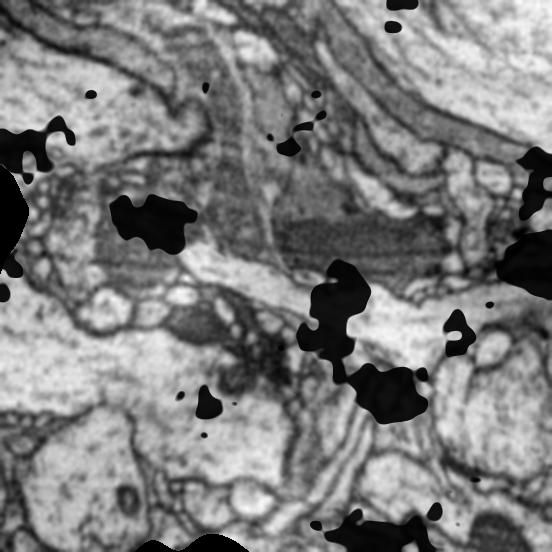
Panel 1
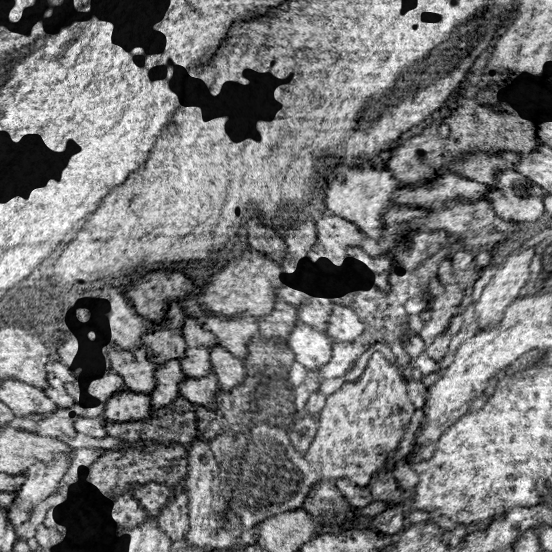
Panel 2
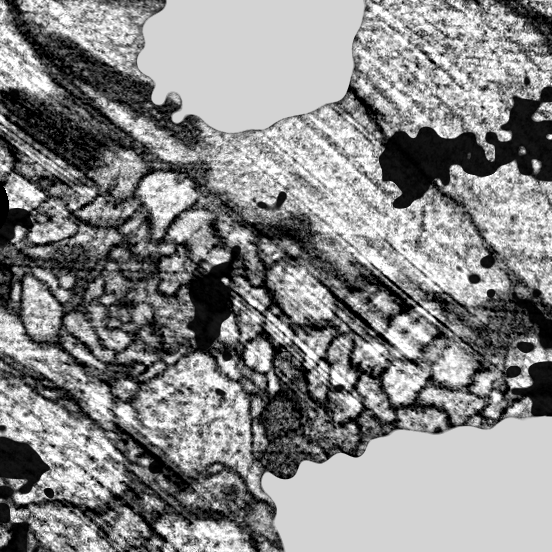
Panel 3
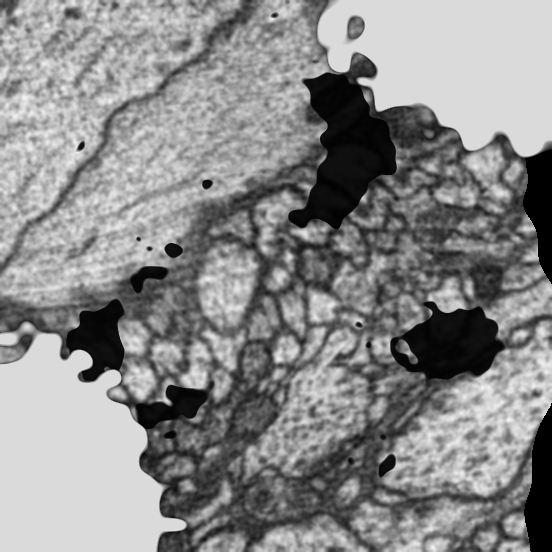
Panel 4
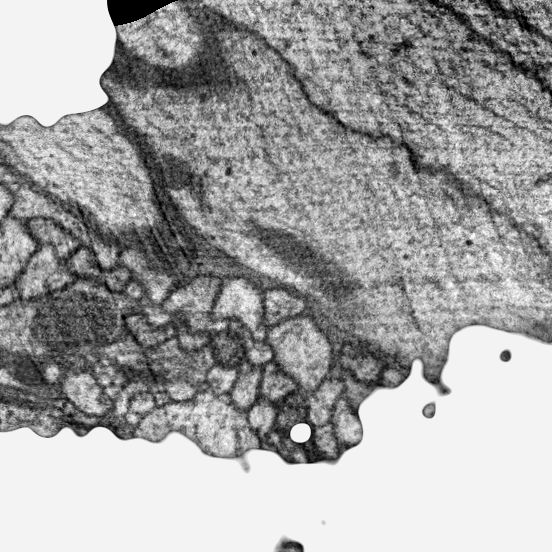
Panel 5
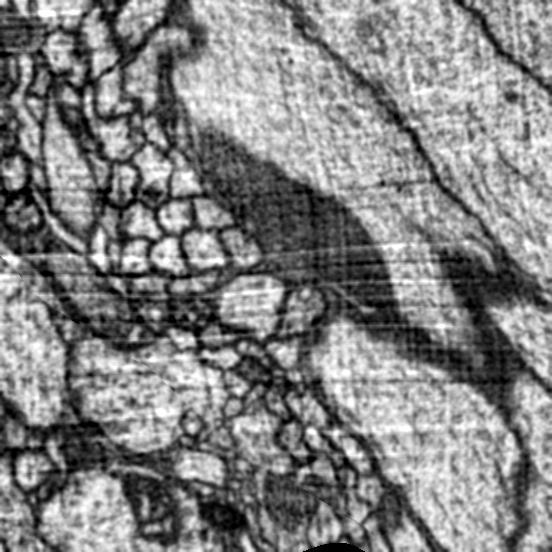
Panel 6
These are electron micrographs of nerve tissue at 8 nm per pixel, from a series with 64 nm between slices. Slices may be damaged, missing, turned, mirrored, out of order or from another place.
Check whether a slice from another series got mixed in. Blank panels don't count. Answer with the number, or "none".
1

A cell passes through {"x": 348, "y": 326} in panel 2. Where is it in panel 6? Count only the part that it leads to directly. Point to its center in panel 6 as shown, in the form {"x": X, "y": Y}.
{"x": 237, "y": 385}

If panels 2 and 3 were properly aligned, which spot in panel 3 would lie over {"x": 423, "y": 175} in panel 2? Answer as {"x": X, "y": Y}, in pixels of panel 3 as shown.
{"x": 127, "y": 184}

